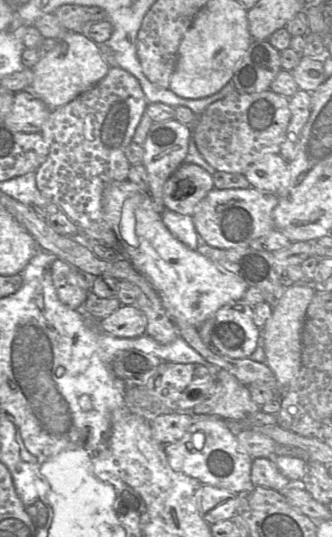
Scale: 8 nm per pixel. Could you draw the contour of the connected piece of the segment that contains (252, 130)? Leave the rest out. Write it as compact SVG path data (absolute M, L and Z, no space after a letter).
M270 90L259 93L240 93L234 91L225 98L212 103L196 123L192 126L193 140L202 157L213 166L216 171L244 174L252 163L266 154L279 154L291 120L289 99Z

